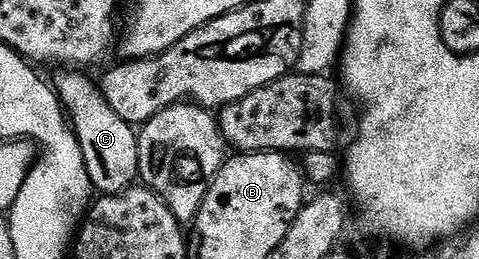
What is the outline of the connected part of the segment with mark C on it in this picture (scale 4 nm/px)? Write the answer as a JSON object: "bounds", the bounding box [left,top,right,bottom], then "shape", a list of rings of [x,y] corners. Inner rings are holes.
{"bounds":[52,68,139,195],"shape":[[[70,68],[65,72],[58,72],[55,78],[52,78],[54,93],[58,95],[59,102],[62,103],[63,110],[68,115],[68,121],[74,131],[74,135],[78,137],[80,144],[80,152],[84,152],[84,168],[88,170],[88,180],[91,187],[99,195],[119,194],[130,189],[139,181],[138,177],[138,135],[135,127],[129,122],[120,120],[120,116],[116,116],[116,112],[112,112],[110,105],[102,99],[102,93],[99,87],[90,78],[85,78],[85,73],[79,72],[77,69]]]}

